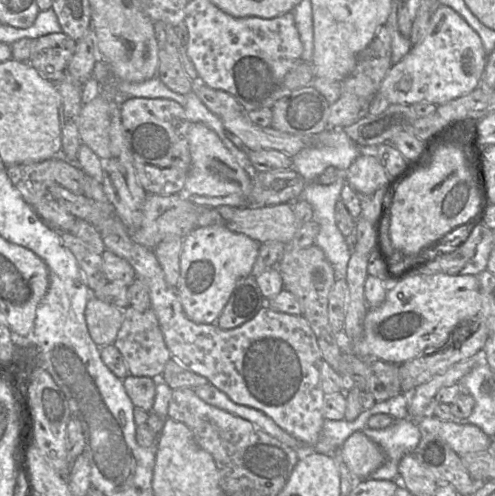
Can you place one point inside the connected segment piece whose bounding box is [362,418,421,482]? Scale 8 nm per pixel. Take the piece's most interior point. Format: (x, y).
(402, 437)

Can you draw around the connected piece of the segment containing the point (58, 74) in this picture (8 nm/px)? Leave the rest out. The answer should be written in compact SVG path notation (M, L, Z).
M63 32L32 39L29 64L42 78L59 82L66 74L76 42Z

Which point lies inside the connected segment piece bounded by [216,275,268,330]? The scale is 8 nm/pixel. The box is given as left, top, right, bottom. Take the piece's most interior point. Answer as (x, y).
(246, 300)

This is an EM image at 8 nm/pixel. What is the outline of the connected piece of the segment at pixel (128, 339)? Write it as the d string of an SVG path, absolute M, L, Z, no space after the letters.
M132 307L124 310L124 321L114 341L122 354L130 375L161 378L165 365L171 358L155 312L149 308L139 312Z

